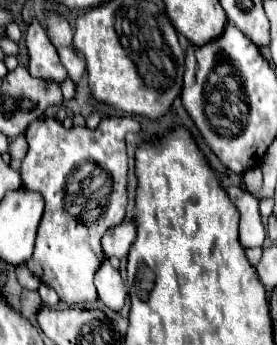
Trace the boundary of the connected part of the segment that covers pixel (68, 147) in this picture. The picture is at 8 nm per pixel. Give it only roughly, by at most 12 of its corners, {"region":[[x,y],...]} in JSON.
{"region":[[134,117],[26,129],[22,183],[46,207],[28,267],[96,301],[124,219]]}

